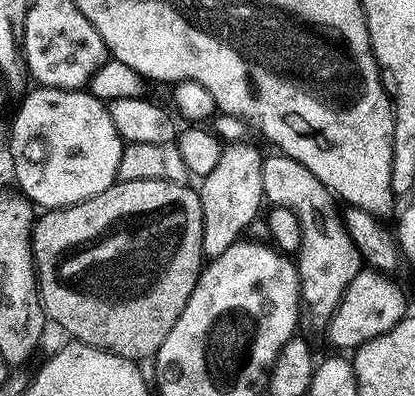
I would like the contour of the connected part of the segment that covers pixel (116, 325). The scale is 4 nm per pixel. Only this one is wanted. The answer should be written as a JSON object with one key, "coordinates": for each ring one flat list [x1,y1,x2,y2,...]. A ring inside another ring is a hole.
{"coordinates":[[169,180,116,181,105,192,72,206,47,208,31,232,43,311,77,342,122,358,154,358,177,324,205,265,203,209,198,189]]}

